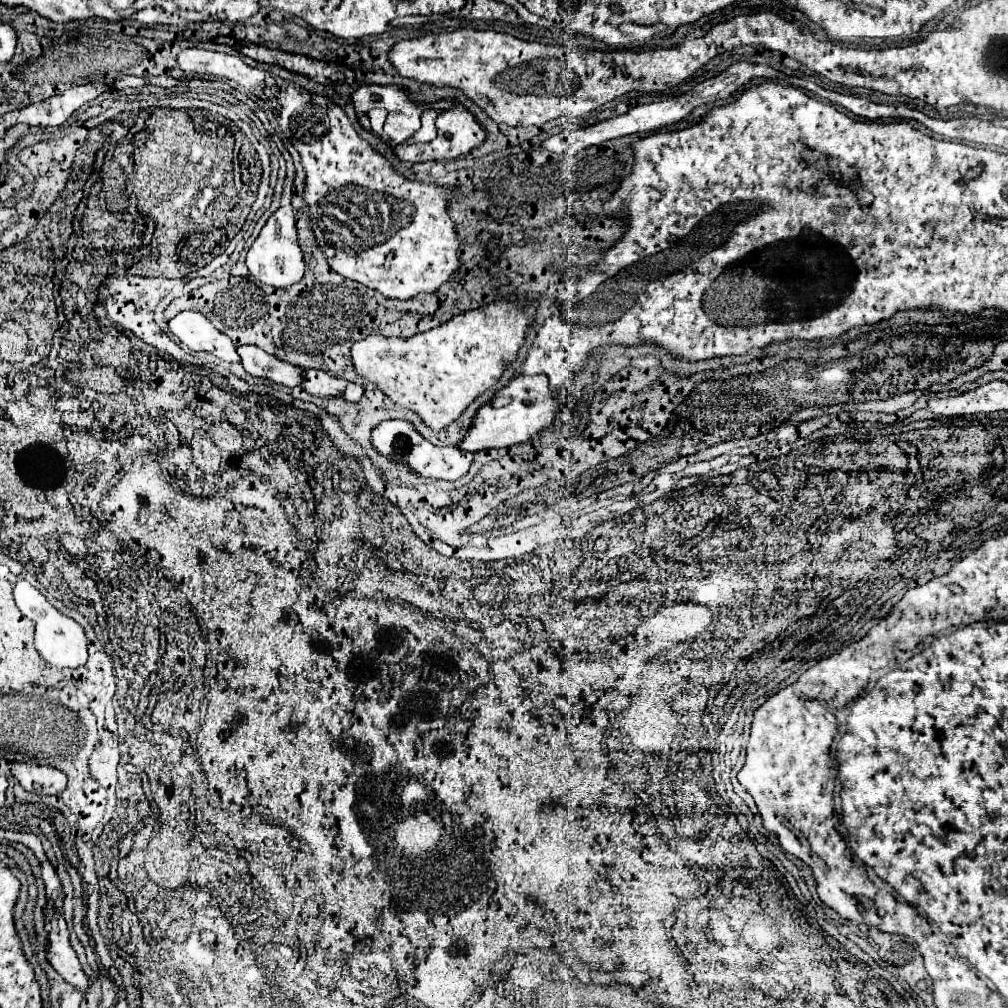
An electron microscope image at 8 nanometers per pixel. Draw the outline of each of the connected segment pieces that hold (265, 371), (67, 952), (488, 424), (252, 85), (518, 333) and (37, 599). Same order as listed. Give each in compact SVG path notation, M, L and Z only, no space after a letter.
M239 346L237 348L241 356L243 368L251 376L269 378L275 384L285 384L289 388L299 386L303 382L303 370L295 368L291 362L283 362L279 358L271 358L265 350L259 350L259 346Z
M51 906L49 911L47 907L45 928L49 932L49 962L51 962L51 966L77 992L87 994L93 986L93 978L89 978L83 972L81 962L77 958L77 952L71 946L69 928L67 928L67 922L65 922L65 916L63 916L63 906Z
M545 374L517 376L503 390L499 390L497 396L487 406L479 410L473 428L459 444L459 448L467 452L479 452L483 448L503 448L529 442L539 432L555 424L559 410L561 410L561 394L549 388Z
M185 48L177 56L179 68L201 78L227 78L259 98L267 98L267 70L247 66L239 56L203 48Z
M527 292L523 304L495 300L411 338L367 336L351 348L355 370L391 400L417 412L429 428L443 430L459 420L483 392L491 390L505 368L517 360L527 330L535 322L539 300L541 296L535 292Z
M17 580L13 596L19 610L35 622L35 648L45 658L45 662L57 668L79 668L87 662L87 636L79 622L61 614L33 584L25 580Z

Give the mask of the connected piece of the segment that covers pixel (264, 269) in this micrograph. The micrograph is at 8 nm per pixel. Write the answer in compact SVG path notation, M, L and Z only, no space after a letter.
M264 111L259 114L261 116L265 129L270 137L276 143L276 146L281 150L283 158L287 160L287 178L285 178L285 186L283 186L283 196L281 196L281 206L275 214L271 214L271 218L267 220L267 224L263 226L259 238L253 242L253 246L247 252L247 268L249 274L253 278L257 278L263 284L269 286L277 286L277 288L287 288L295 282L299 282L303 278L305 272L305 262L303 262L303 250L299 246L299 238L297 238L297 226L295 226L295 214L293 214L293 206L291 206L291 196L293 196L293 180L295 180L295 166L293 166L293 158L287 152L285 144L283 144L276 131L272 128Z

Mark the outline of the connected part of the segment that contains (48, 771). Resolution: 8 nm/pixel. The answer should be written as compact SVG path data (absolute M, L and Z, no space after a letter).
M17 762L11 766L15 780L27 790L35 794L59 794L67 786L67 776L53 766L39 766Z

